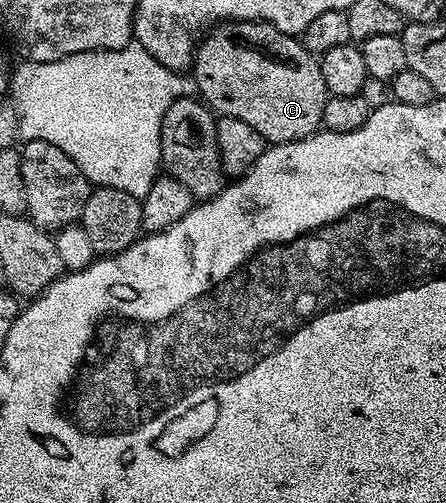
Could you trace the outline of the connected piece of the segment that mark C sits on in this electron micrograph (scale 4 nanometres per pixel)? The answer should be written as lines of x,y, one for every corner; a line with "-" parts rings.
222,21
214,24
198,40
191,76
200,100
214,114
243,119
243,123
255,127
266,142
302,141
322,128
323,107
330,96
323,83
320,60
309,53
294,34
279,31
266,21

